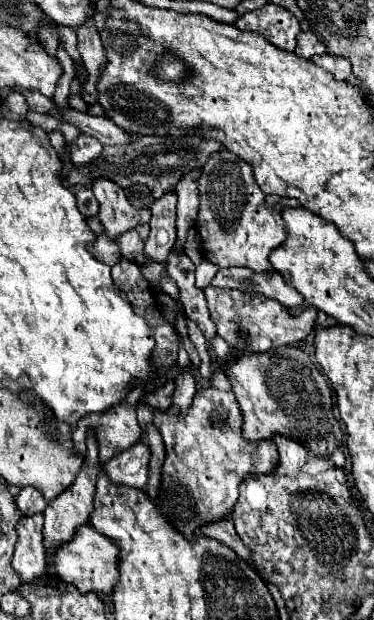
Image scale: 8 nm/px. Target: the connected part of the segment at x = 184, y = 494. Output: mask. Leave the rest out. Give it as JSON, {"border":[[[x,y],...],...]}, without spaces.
{"border":[[[214,387],[200,389],[188,415],[172,417],[156,411],[154,425],[166,445],[160,491],[154,503],[168,523],[186,539],[194,539],[204,525],[232,513],[238,501],[238,487],[246,477],[268,475],[278,465],[274,443],[260,443],[260,447],[244,443],[242,413],[232,391],[218,391]]]}

